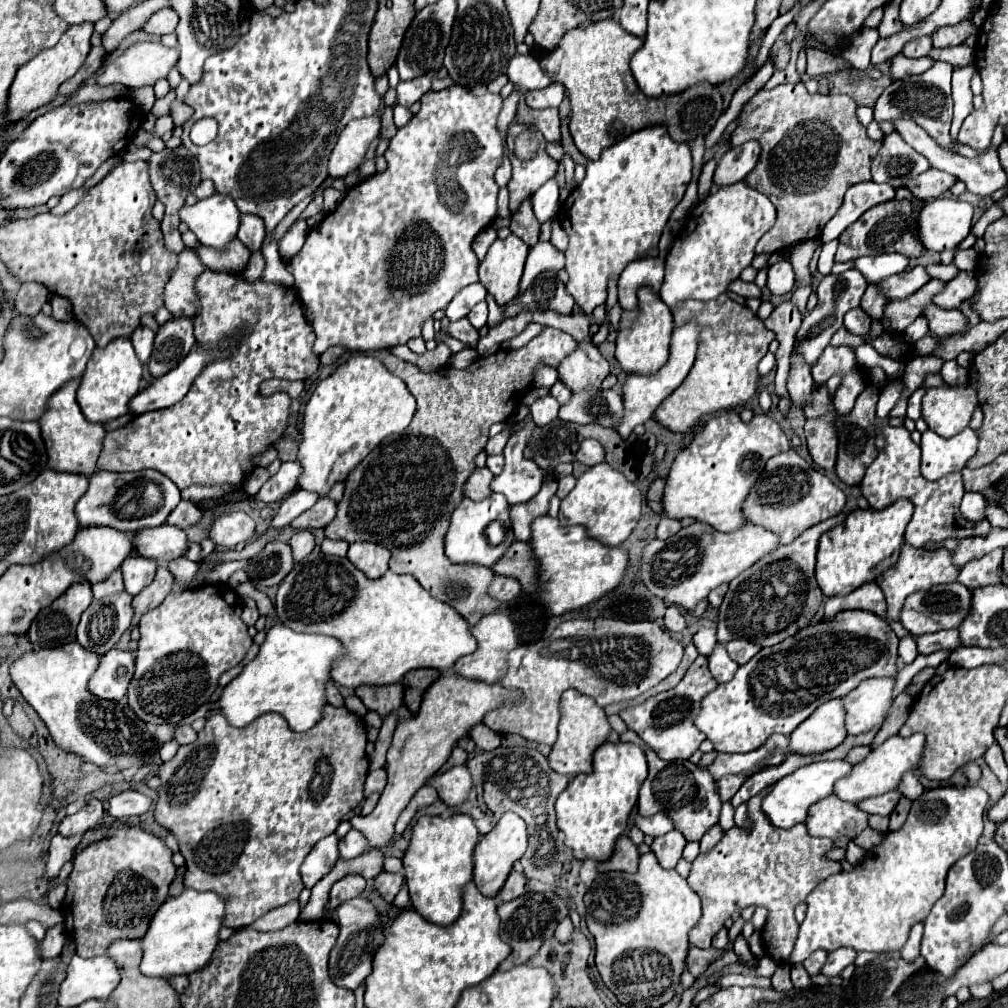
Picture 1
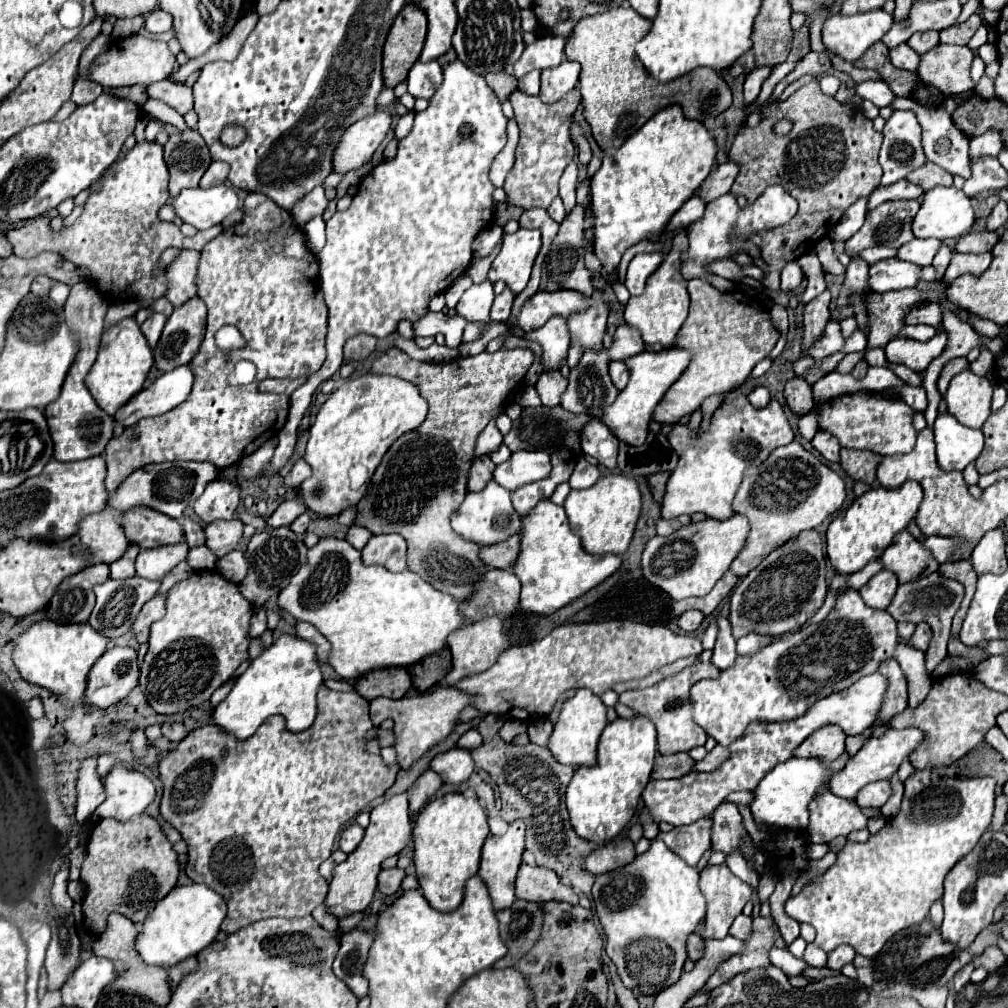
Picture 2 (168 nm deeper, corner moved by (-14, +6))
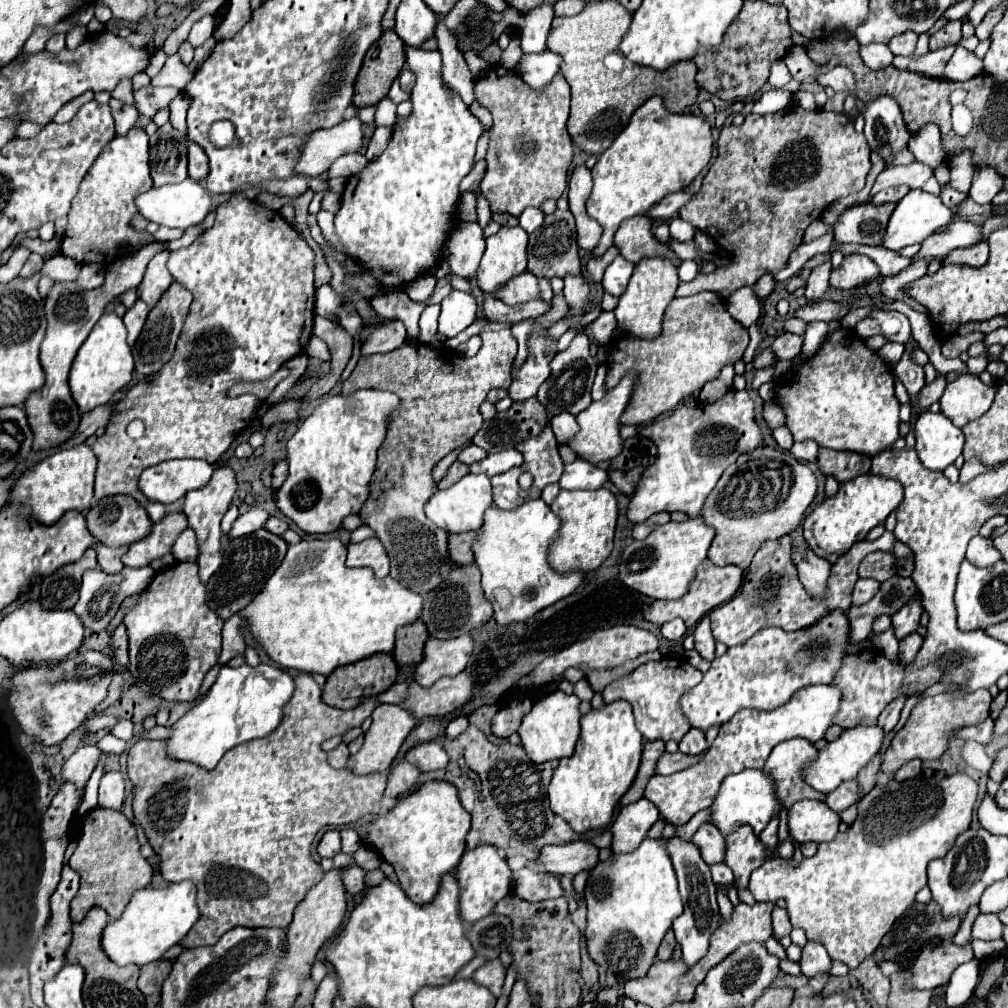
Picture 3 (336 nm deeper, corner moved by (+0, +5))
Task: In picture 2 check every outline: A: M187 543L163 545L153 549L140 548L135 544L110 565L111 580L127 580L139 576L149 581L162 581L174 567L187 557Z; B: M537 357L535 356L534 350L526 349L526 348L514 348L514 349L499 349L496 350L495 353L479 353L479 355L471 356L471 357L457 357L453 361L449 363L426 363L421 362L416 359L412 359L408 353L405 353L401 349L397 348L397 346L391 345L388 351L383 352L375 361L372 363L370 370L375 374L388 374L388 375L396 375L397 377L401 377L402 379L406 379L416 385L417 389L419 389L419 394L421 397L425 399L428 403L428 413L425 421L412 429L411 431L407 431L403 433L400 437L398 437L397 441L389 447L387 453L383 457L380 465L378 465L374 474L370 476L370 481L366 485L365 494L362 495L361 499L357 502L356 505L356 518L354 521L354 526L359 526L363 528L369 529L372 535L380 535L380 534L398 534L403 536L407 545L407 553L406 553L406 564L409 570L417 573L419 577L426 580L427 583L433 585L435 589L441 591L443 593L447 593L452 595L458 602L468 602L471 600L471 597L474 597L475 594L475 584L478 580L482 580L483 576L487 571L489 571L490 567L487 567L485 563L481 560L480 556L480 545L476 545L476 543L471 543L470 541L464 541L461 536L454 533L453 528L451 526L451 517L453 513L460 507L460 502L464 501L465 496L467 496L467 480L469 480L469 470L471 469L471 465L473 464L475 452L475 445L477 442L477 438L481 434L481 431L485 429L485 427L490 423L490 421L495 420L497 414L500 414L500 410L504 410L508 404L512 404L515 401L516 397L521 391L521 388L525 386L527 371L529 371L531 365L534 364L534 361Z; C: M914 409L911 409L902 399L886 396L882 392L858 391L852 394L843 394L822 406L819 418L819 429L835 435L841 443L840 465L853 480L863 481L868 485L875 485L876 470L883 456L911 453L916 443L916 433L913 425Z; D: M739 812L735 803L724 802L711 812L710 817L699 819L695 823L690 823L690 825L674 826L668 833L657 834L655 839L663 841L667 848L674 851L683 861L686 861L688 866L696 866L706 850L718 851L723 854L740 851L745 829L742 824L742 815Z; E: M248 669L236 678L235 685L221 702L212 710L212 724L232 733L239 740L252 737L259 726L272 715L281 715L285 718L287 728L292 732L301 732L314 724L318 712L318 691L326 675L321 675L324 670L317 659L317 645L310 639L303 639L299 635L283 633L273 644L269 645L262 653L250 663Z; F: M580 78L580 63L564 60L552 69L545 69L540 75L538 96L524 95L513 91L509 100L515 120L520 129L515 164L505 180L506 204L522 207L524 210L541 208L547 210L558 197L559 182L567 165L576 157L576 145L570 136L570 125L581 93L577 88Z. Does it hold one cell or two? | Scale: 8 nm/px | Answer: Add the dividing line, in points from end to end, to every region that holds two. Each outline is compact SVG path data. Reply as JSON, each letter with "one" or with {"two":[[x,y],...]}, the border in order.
{"A":{"two":[[140,548],[134,560],[136,575]]},"B":"one","C":{"two":[[842,448],[864,448],[878,452],[882,456]]},"D":{"two":[[710,817],[709,833],[710,849]]},"E":"one","F":{"two":[[576,88],[572,88],[553,102],[545,102],[537,96]]}}

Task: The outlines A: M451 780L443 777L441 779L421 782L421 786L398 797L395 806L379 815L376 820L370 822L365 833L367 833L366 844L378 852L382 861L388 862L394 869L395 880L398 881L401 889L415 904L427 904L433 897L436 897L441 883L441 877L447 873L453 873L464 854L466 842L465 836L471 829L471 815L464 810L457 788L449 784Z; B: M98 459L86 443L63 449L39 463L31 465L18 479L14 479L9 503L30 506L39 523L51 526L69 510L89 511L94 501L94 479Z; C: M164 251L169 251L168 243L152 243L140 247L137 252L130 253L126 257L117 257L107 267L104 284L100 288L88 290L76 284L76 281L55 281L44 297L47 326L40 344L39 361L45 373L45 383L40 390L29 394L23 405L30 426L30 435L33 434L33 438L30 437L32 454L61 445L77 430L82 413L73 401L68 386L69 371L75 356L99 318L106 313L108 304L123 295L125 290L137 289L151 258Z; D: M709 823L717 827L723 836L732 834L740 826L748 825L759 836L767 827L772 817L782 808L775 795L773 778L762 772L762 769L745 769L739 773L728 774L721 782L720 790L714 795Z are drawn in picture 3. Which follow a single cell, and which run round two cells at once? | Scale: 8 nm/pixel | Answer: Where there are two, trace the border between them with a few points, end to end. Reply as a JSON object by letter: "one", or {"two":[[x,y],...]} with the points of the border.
{"A":"one","B":"one","C":"one","D":"one"}

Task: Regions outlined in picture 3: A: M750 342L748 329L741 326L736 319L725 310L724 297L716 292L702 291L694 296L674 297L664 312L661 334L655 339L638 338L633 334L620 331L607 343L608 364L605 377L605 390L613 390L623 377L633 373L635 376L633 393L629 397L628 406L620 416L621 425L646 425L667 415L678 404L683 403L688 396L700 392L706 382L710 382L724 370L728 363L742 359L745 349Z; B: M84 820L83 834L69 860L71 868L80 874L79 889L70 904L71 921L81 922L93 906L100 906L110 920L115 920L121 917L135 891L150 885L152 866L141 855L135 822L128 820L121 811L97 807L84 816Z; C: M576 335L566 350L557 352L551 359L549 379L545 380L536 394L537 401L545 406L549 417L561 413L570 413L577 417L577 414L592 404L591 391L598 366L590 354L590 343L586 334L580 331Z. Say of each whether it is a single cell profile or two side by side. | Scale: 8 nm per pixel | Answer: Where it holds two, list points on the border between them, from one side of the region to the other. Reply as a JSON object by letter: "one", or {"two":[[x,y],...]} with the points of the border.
{"A":"one","B":"one","C":"one"}

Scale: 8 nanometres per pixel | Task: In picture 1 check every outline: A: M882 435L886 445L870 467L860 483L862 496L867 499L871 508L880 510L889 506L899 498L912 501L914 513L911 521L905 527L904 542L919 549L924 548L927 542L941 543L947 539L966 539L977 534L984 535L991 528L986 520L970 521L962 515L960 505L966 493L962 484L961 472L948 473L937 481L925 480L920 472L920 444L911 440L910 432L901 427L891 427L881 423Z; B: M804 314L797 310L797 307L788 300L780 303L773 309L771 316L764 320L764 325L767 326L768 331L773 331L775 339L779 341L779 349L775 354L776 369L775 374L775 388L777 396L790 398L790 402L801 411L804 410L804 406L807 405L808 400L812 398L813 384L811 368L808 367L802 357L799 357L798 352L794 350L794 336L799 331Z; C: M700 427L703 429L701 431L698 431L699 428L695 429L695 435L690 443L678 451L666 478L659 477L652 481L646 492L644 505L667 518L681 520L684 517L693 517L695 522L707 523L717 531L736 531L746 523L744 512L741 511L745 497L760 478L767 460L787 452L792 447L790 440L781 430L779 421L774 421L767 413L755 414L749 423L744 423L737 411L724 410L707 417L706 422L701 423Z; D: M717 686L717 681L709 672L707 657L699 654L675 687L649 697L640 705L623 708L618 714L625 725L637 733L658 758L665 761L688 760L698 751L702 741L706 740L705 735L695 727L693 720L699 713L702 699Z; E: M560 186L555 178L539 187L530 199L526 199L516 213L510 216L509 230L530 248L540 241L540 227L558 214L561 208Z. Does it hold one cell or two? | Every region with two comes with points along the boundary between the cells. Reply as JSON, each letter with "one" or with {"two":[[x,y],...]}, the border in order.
{"A":"one","B":{"two":[[793,349],[790,352],[786,383],[788,397]]},"C":{"two":[[664,478],[661,498],[662,513]]},"D":"one","E":{"two":[[530,199],[532,213],[541,223]]}}

